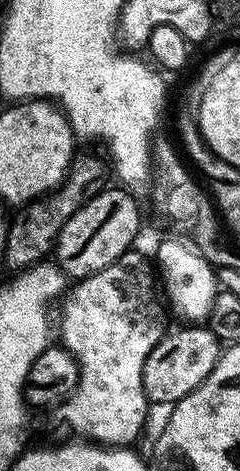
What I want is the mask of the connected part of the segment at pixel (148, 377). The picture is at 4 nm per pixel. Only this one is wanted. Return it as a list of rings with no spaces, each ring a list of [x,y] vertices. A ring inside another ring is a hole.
[[[185,326],[168,331],[159,344],[149,354],[143,371],[143,389],[152,405],[174,406],[197,386],[203,384],[208,374],[215,369],[221,355],[221,342],[207,326]]]

